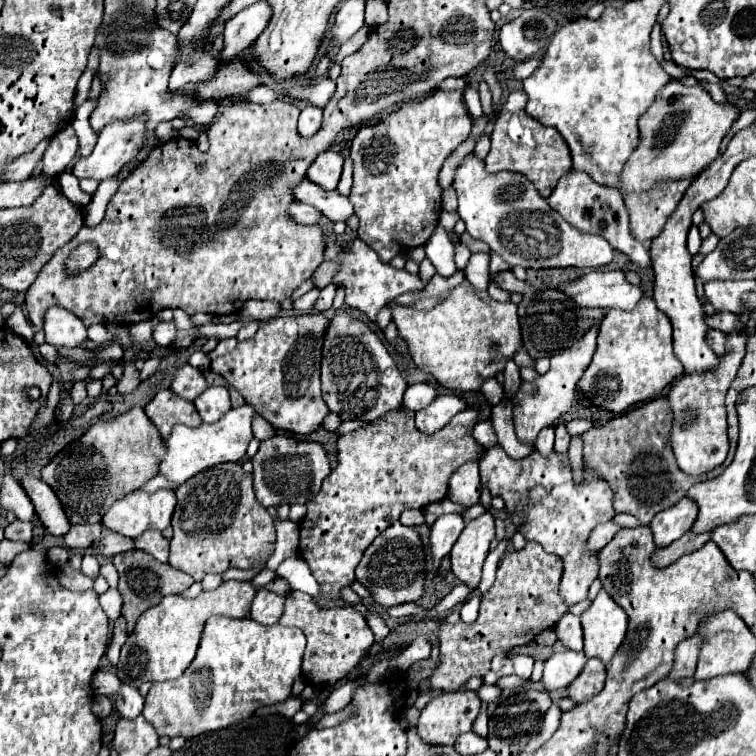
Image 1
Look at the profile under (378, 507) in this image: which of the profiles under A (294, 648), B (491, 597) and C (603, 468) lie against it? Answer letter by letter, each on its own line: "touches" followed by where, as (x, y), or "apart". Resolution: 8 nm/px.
A: apart
B: apart
C: apart

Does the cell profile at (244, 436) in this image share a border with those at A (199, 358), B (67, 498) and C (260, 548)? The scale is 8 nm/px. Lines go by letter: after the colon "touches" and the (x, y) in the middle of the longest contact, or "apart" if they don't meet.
A: apart
B: touches (160, 457)
C: touches (206, 469)

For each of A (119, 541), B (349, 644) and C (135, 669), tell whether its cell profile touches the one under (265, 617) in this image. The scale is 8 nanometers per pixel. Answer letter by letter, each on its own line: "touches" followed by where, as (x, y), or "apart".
A: apart
B: touches (283, 610)
C: touches (251, 602)

